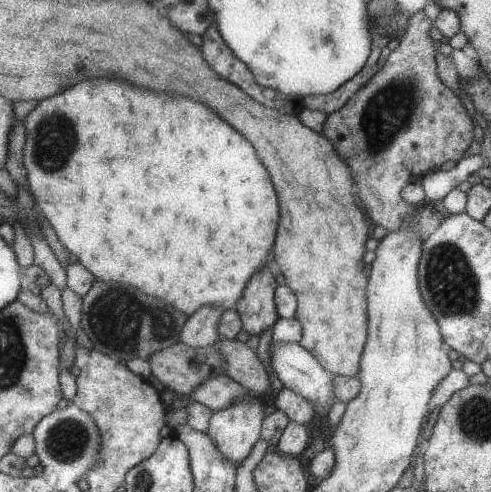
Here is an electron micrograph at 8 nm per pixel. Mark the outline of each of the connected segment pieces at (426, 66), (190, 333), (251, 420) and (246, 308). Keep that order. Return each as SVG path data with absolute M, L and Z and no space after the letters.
M422 9L413 12L409 17L405 32L391 49L383 66L375 71L375 74L351 96L343 107L326 115L325 122L323 123L323 134L333 142L333 146L337 146L337 150L341 150L341 158L345 158L345 162L349 162L349 166L353 166L353 174L357 174L357 196L359 196L359 200L363 202L363 206L365 206L369 218L371 218L377 226L385 226L385 228L389 228L389 230L397 230L401 224L407 224L409 218L411 218L413 214L418 214L420 208L423 208L423 205L413 205L405 202L405 186L409 186L409 183L417 183L420 178L425 176L425 173L437 170L439 166L441 166L443 162L447 162L447 160L454 161L455 163L461 160L463 156L465 156L465 150L467 150L467 147L471 144L471 140L473 140L474 124L471 118L469 118L469 114L467 114L461 105L459 98L455 96L447 86L443 85L441 80L439 80L439 76L437 76L437 70L435 69L437 66L435 66L434 59L436 42L429 38L428 34L433 24L434 22L431 22L431 20L425 16Z
M197 308L183 323L179 333L179 342L189 348L203 348L217 342L221 310L217 308Z
M243 396L240 400L233 400L231 406L221 408L211 414L207 433L213 444L216 444L217 452L231 464L235 462L239 465L245 458L248 458L249 452L256 444L259 438L259 426L263 424L263 420L263 405L260 397Z
M265 268L257 278L249 278L241 297L237 298L234 308L241 320L241 329L247 334L259 336L277 320L275 303L275 278Z

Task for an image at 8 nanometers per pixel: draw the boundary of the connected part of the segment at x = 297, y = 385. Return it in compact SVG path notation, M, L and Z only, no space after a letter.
M287 342L287 344L277 344L277 346L269 344L268 359L269 366L278 376L282 386L305 398L316 415L324 413L335 400L333 396L334 375L326 371L317 362L317 359L312 354L309 354L308 350L299 346L299 343Z

